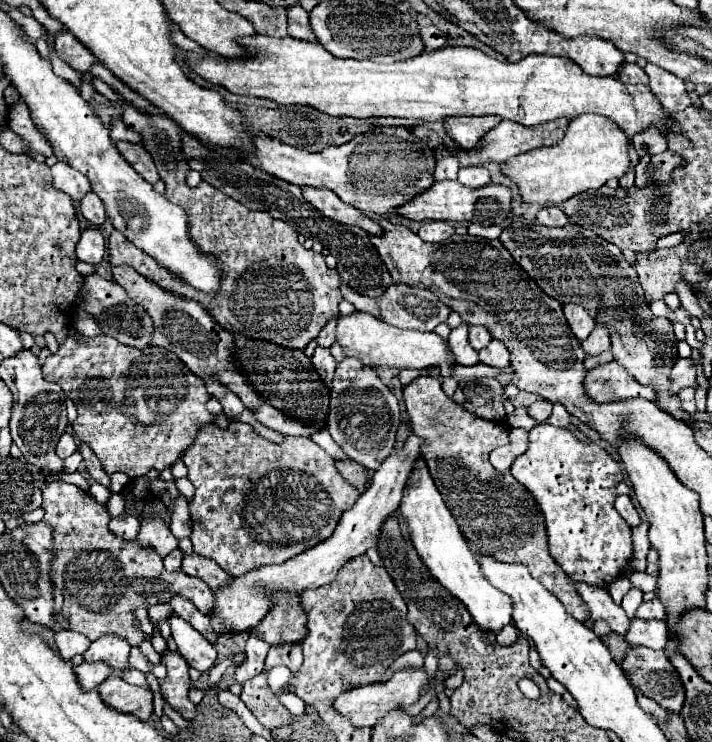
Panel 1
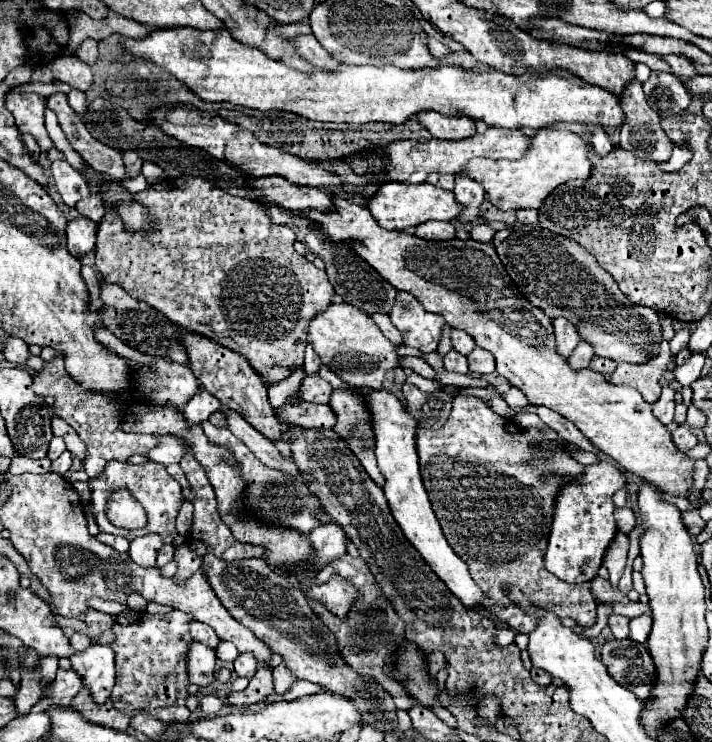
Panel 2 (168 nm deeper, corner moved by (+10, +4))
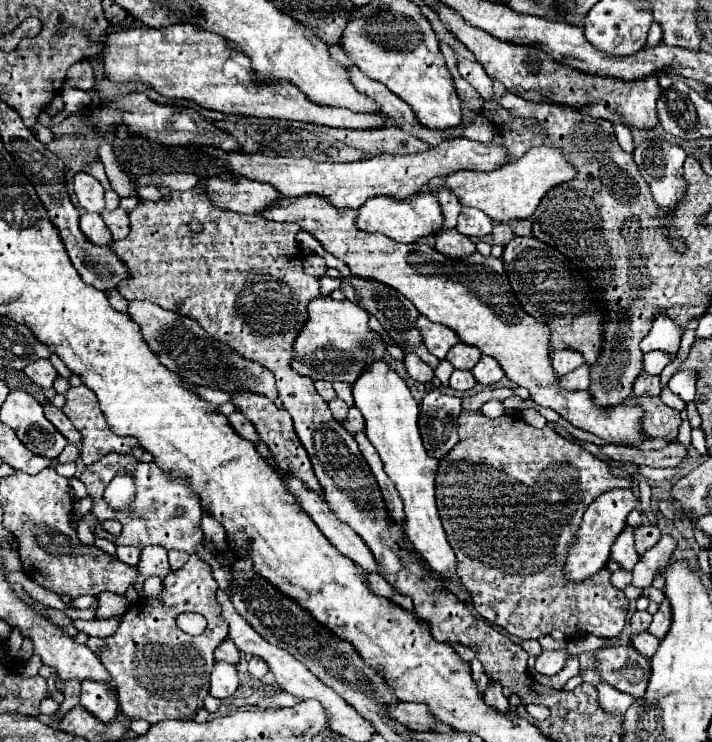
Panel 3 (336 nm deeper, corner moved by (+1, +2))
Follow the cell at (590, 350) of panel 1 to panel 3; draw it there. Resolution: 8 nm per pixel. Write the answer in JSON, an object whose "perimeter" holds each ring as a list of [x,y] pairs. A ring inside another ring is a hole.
{"perimeter":[[[584,364],[582,368],[576,368],[574,372],[570,372],[570,374],[562,376],[562,378],[558,380],[558,386],[560,386],[560,388],[566,388],[568,392],[586,390],[586,388],[588,388],[588,384],[590,384],[590,380],[588,380],[590,370],[588,370],[588,368],[590,368],[590,366],[588,366],[588,364]]]}

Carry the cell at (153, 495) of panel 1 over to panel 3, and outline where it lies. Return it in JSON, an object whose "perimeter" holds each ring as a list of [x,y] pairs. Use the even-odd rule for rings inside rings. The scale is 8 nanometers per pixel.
{"perimeter":[[[106,454],[102,460],[96,460],[96,464],[86,466],[86,470],[80,474],[80,482],[86,486],[88,494],[94,500],[92,516],[96,516],[98,524],[94,528],[96,538],[106,538],[116,546],[136,546],[136,548],[146,548],[146,546],[162,546],[166,550],[182,550],[188,554],[194,554],[196,546],[202,542],[204,534],[200,528],[200,518],[202,518],[202,508],[198,504],[198,496],[180,480],[166,476],[164,470],[160,470],[154,462],[144,464],[138,462],[132,456],[122,456],[122,454]],[[120,472],[132,474],[134,478],[134,500],[130,504],[130,510],[114,510],[106,504],[104,500],[104,488],[112,482],[112,478]],[[104,520],[118,520],[122,522],[122,534],[112,536],[102,528]]]}

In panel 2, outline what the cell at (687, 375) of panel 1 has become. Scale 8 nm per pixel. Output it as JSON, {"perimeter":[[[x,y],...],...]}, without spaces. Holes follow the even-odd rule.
{"perimeter":[[[663,342],[659,346],[657,358],[653,358],[647,364],[619,364],[613,374],[605,374],[605,380],[611,384],[623,384],[637,388],[647,402],[657,402],[661,396],[661,384],[659,378],[663,372],[669,370],[669,364],[675,360],[671,354],[669,342]]]}

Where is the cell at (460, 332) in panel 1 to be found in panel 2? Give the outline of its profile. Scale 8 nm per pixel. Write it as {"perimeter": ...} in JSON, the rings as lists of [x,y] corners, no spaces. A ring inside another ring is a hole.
{"perimeter":[[[453,348],[449,350],[449,354],[443,358],[445,362],[445,370],[451,370],[451,372],[461,372],[461,374],[467,374],[469,368],[467,368],[467,358],[457,354]]]}

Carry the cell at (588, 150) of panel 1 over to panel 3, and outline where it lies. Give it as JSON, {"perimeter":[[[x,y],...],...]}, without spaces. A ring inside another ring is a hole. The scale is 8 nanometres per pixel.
{"perimeter":[[[536,146],[530,148],[520,160],[504,164],[492,172],[454,172],[452,176],[446,176],[446,180],[430,180],[430,184],[426,184],[422,192],[438,192],[438,188],[446,184],[446,188],[454,188],[454,194],[458,196],[462,206],[478,208],[496,222],[510,222],[530,218],[542,196],[550,188],[572,180],[574,174],[576,170],[570,168],[558,148]]]}

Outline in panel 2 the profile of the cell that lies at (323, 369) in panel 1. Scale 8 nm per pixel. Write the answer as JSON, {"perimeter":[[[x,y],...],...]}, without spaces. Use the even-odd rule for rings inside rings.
{"perimeter":[[[307,374],[301,382],[299,396],[303,400],[309,400],[309,402],[315,402],[315,404],[327,404],[331,392],[333,392],[331,384],[325,382],[319,374]]]}

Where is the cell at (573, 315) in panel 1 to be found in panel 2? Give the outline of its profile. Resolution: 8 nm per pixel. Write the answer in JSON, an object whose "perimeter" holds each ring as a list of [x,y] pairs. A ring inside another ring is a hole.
{"perimeter":[[[555,318],[553,326],[557,338],[557,352],[567,358],[573,352],[573,348],[581,342],[581,336],[577,334],[577,328],[567,318]]]}

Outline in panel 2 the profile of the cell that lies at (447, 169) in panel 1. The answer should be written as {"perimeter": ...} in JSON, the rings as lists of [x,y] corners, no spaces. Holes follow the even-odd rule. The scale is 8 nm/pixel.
{"perimeter":[[[429,174],[427,182],[441,186],[445,190],[453,190],[453,174]]]}

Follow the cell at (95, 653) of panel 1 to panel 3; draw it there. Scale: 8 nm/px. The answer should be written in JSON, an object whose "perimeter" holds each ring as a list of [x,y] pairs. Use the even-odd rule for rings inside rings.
{"perimeter":[[[82,682],[82,696],[80,696],[80,706],[92,716],[96,716],[100,722],[110,722],[118,716],[118,702],[114,692],[100,682]]]}

